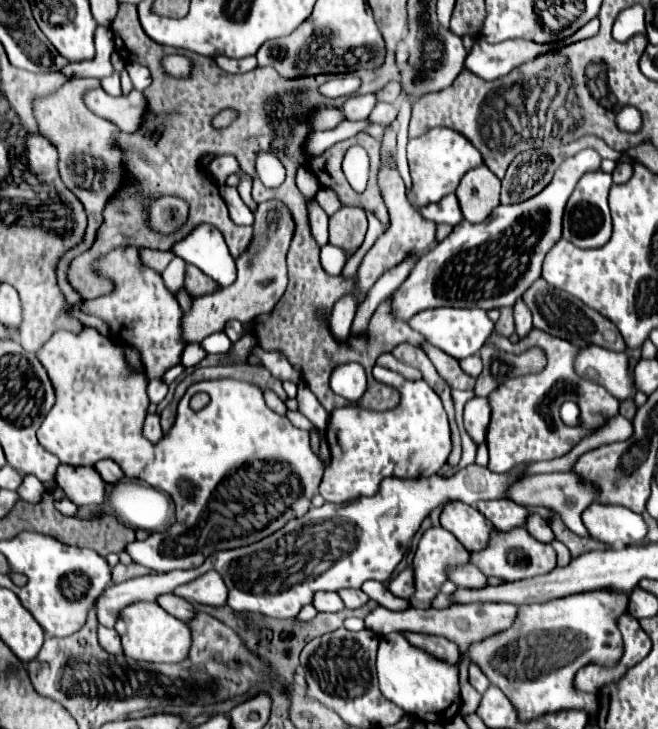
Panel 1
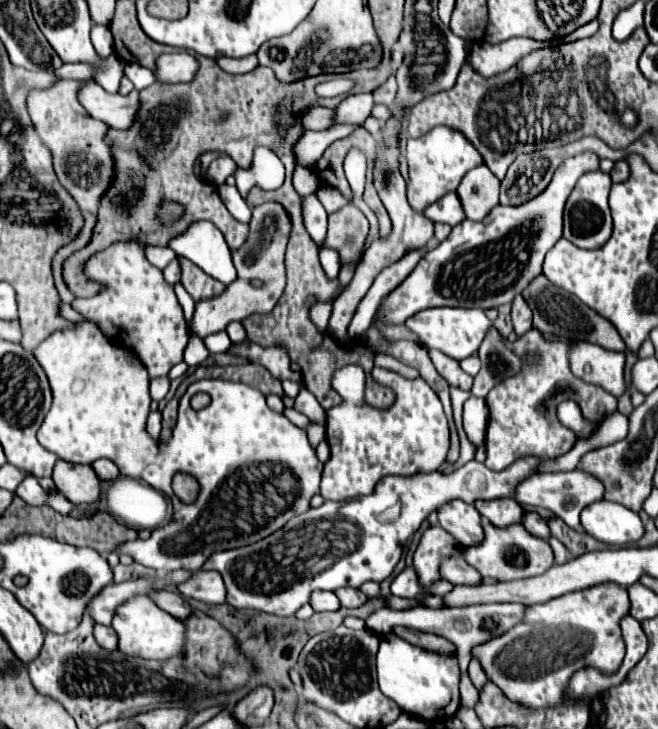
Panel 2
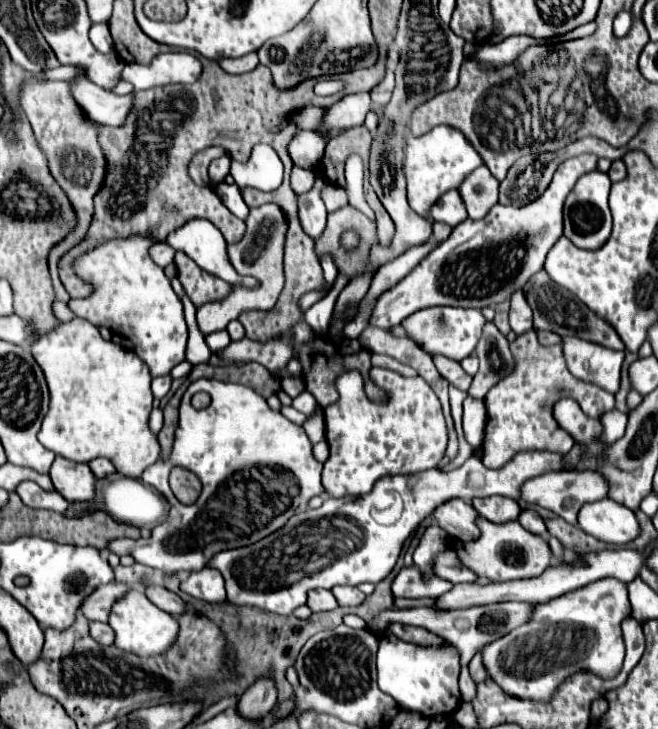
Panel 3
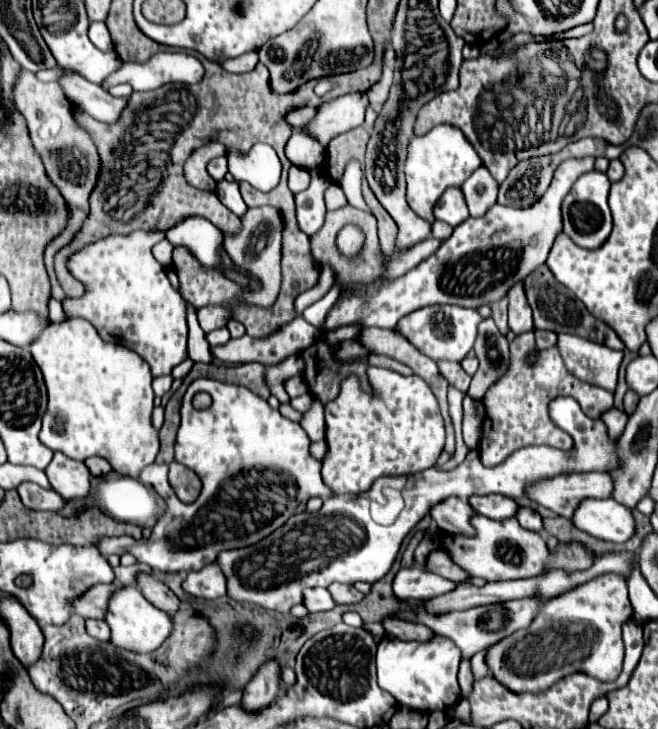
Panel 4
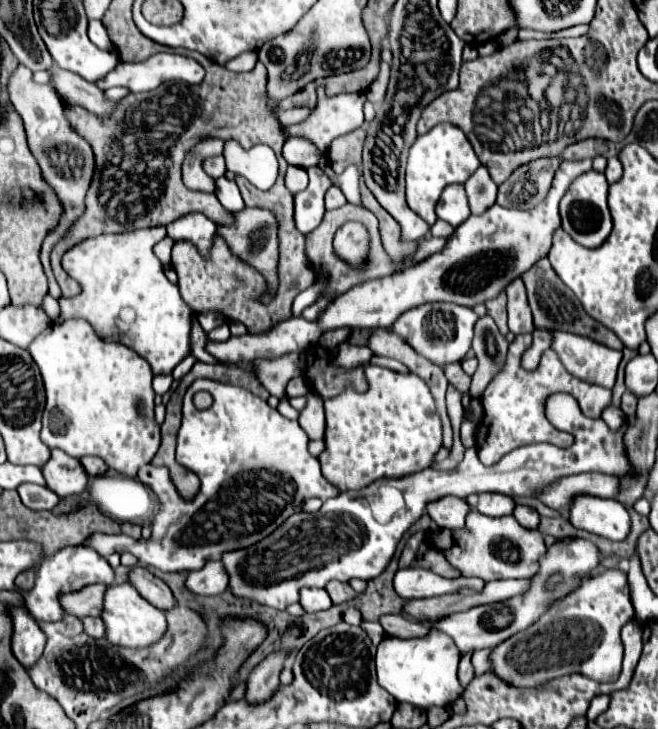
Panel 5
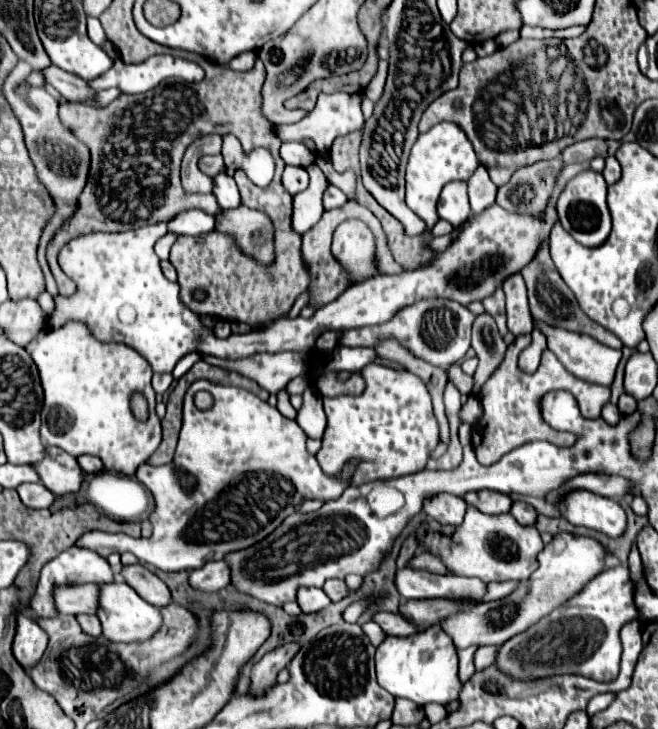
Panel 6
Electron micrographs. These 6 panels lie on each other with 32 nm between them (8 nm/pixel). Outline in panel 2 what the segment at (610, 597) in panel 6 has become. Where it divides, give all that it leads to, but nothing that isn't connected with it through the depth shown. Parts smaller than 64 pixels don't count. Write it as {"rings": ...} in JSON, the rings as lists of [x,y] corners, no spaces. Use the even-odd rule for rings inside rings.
{"rings":[[[594,586],[592,590],[580,590],[576,594],[564,594],[544,604],[534,604],[526,608],[524,620],[508,630],[506,634],[474,648],[474,656],[480,658],[480,664],[486,676],[514,702],[544,708],[556,706],[564,700],[564,690],[570,676],[580,668],[616,668],[624,658],[624,640],[620,634],[620,618],[630,610],[628,592],[620,586]]]}

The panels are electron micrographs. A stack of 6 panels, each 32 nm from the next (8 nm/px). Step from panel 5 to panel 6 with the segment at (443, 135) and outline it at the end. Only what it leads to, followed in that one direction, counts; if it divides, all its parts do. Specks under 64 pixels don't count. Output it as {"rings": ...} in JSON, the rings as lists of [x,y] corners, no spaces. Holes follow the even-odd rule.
{"rings":[[[440,122],[428,132],[420,134],[418,140],[412,146],[410,160],[406,166],[406,204],[408,208],[418,214],[428,228],[432,228],[438,222],[436,202],[440,196],[440,190],[444,184],[452,180],[470,178],[474,170],[478,168],[478,158],[474,154],[474,148],[466,134],[456,126],[454,122]]]}

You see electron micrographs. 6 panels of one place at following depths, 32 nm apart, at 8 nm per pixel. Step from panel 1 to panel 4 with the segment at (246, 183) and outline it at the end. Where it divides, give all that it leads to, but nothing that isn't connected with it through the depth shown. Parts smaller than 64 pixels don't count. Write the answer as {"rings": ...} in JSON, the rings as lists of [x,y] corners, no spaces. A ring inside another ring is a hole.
{"rings":[[[256,144],[246,154],[242,154],[238,148],[226,148],[226,158],[228,158],[228,172],[234,176],[234,180],[244,180],[264,192],[272,190],[280,181],[282,165],[276,152],[268,144]]]}

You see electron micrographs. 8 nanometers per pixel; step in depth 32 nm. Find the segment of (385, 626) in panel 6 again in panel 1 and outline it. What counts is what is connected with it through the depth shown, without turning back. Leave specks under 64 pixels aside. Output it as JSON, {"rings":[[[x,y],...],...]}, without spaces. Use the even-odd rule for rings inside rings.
{"rings":[[[402,632],[402,636],[408,638],[408,642],[412,642],[412,646],[418,646],[430,654],[434,654],[436,658],[448,660],[458,664],[460,662],[460,650],[454,642],[446,640],[444,636],[432,636],[432,634],[418,634],[418,632]]]}

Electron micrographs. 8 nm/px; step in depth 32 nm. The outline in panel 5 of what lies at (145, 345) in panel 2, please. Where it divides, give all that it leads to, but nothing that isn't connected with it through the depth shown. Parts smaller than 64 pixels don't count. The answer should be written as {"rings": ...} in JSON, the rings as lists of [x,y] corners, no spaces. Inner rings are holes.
{"rings":[[[166,226],[140,228],[124,234],[100,234],[86,238],[72,246],[62,256],[62,268],[70,278],[80,284],[80,294],[72,298],[58,298],[60,316],[56,324],[68,318],[84,318],[92,324],[98,338],[114,340],[134,348],[144,360],[148,360],[154,374],[170,374],[174,366],[190,354],[190,334],[192,334],[192,312],[184,304],[178,292],[178,284],[172,284],[162,270],[162,262],[152,252],[154,244],[166,236]]]}

